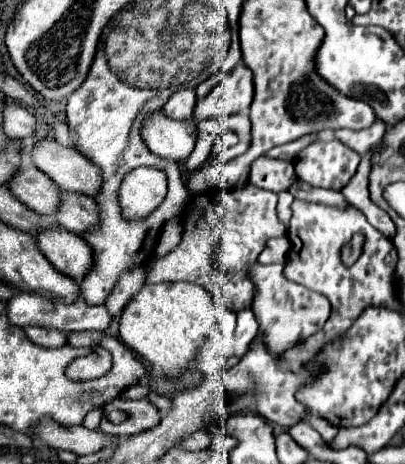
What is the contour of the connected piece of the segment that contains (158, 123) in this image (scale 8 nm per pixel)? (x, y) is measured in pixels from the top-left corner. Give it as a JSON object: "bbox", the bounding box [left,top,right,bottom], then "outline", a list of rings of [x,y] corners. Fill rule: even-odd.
{"bbox":[141,111,197,161],"outline":[[[153,111],[141,125],[141,139],[159,157],[185,161],[197,139],[193,119],[169,119],[163,111]]]}

